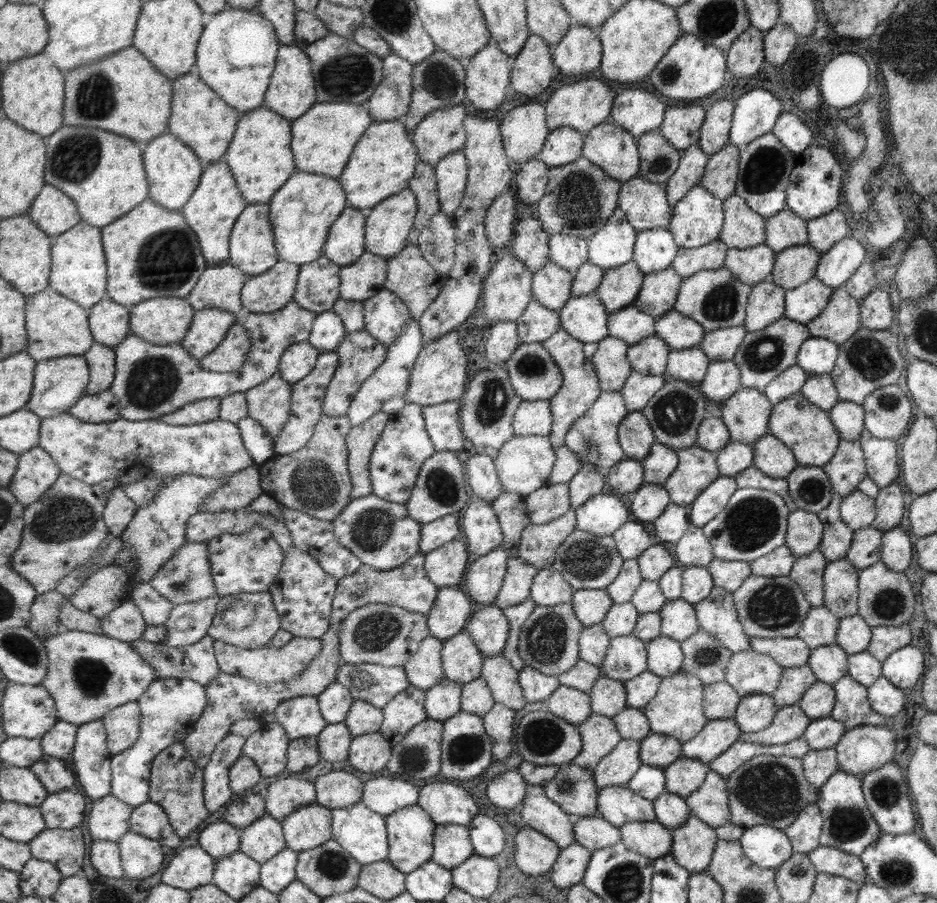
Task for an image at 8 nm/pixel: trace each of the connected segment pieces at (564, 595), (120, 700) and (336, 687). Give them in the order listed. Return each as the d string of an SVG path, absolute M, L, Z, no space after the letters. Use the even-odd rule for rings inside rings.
M549 567L536 574L531 599L539 606L557 606L566 602L571 603L575 591L559 571Z
M64 630L45 640L50 657L50 668L42 685L53 695L58 707L58 720L76 725L102 719L111 710L129 702L138 702L150 684L157 680L154 666L150 665L129 642L119 641L105 635L85 633L79 630Z
M337 681L330 684L318 699L323 718L327 719L328 724L346 722L347 715L355 702L351 691Z

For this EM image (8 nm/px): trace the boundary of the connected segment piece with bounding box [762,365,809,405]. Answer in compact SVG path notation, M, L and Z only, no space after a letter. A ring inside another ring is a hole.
M797 365L788 366L767 384L762 393L766 395L767 400L773 405L798 392L808 376Z

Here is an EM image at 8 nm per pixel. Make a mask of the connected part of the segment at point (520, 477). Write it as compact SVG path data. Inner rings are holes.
M514 436L503 448L495 459L499 478L502 479L503 492L519 495L521 498L535 493L550 482L556 463L556 449L549 436Z

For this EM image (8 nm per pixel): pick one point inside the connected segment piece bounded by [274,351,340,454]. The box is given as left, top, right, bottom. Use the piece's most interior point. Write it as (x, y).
(308, 396)

